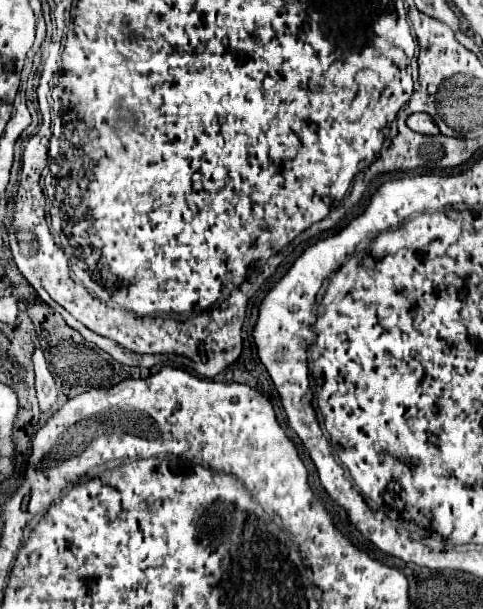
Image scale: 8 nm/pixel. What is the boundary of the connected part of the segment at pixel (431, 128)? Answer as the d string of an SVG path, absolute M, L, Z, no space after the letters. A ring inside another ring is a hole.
M413 113L407 119L407 125L409 125L409 129L413 129L413 131L417 131L421 135L439 135L439 127L425 113Z

